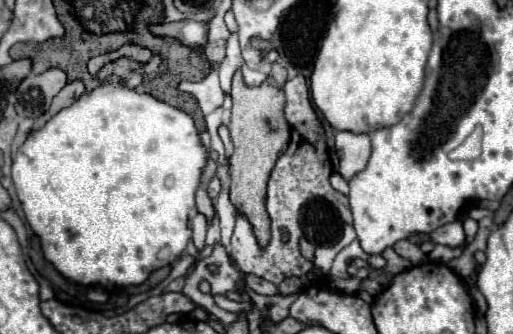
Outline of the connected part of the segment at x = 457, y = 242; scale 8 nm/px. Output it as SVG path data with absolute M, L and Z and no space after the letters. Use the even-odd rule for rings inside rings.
M451 222L447 226L441 226L439 230L433 230L429 234L429 240L433 244L443 244L449 248L465 248L467 246L467 236L465 236L461 222Z

